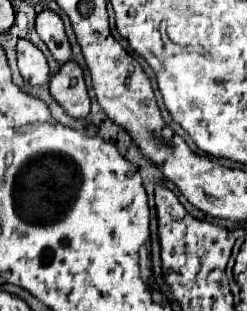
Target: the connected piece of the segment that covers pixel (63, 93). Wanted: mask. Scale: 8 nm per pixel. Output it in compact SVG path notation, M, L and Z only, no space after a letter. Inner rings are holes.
M71 59L51 77L51 95L71 117L87 117L89 95L81 67Z

